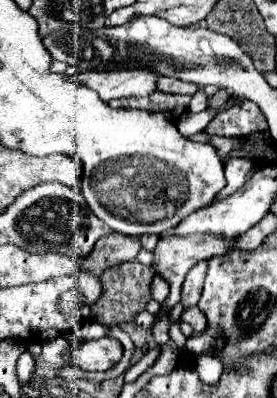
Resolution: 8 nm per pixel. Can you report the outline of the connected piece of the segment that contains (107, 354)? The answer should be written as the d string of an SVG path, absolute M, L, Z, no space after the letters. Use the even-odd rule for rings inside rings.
M107 336L99 340L83 340L67 350L69 364L85 372L107 372L121 360L121 356L123 346Z

